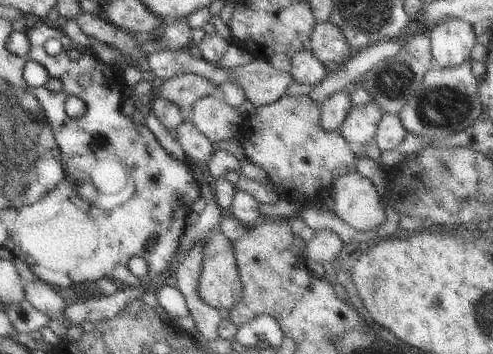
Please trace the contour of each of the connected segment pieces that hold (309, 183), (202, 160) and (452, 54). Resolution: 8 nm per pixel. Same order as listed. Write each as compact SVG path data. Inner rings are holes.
M310 95L282 96L278 102L256 107L254 114L242 122L236 137L246 158L266 168L273 186L300 192L318 199L322 190L332 190L335 182L348 173L357 174L355 146L338 130L327 131L320 124L321 106Z
M182 121L177 128L177 141L180 142L186 158L203 168L215 152L216 146L193 122Z
M450 17L430 26L427 31L435 66L451 69L470 60L477 36L469 22Z

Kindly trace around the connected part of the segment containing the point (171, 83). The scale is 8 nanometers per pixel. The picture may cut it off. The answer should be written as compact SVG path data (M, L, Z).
M186 73L164 82L159 89L154 91L155 97L170 99L180 108L190 108L201 98L210 96L216 90L216 85L207 81L203 76Z

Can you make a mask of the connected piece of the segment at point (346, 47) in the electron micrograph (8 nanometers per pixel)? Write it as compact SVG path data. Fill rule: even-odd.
M330 20L316 23L310 49L324 66L347 61L355 52L342 29Z

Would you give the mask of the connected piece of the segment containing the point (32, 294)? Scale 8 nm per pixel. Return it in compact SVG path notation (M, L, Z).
M40 279L28 282L24 294L25 299L29 300L35 309L41 310L51 319L59 320L59 316L69 303L62 299L60 293L54 290L51 284Z

